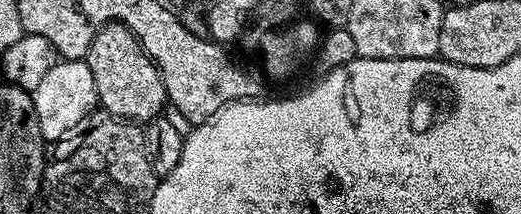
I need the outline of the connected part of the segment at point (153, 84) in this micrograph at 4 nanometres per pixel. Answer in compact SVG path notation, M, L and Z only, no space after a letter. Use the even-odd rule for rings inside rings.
M105 24L97 33L91 48L87 50L85 61L93 69L93 75L97 77L102 110L128 121L144 121L143 119L154 121L164 114L163 106L166 108L169 103L165 81L161 77L157 64L147 55L147 50L139 43L139 38L127 28L126 24Z

